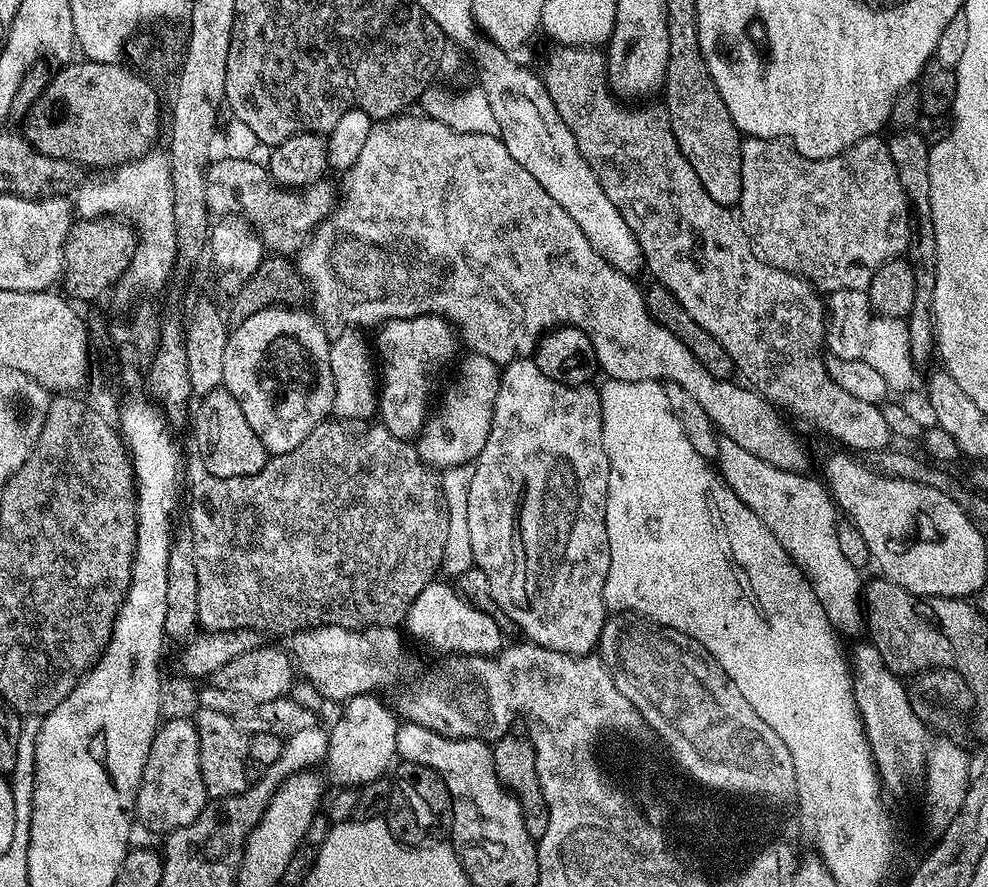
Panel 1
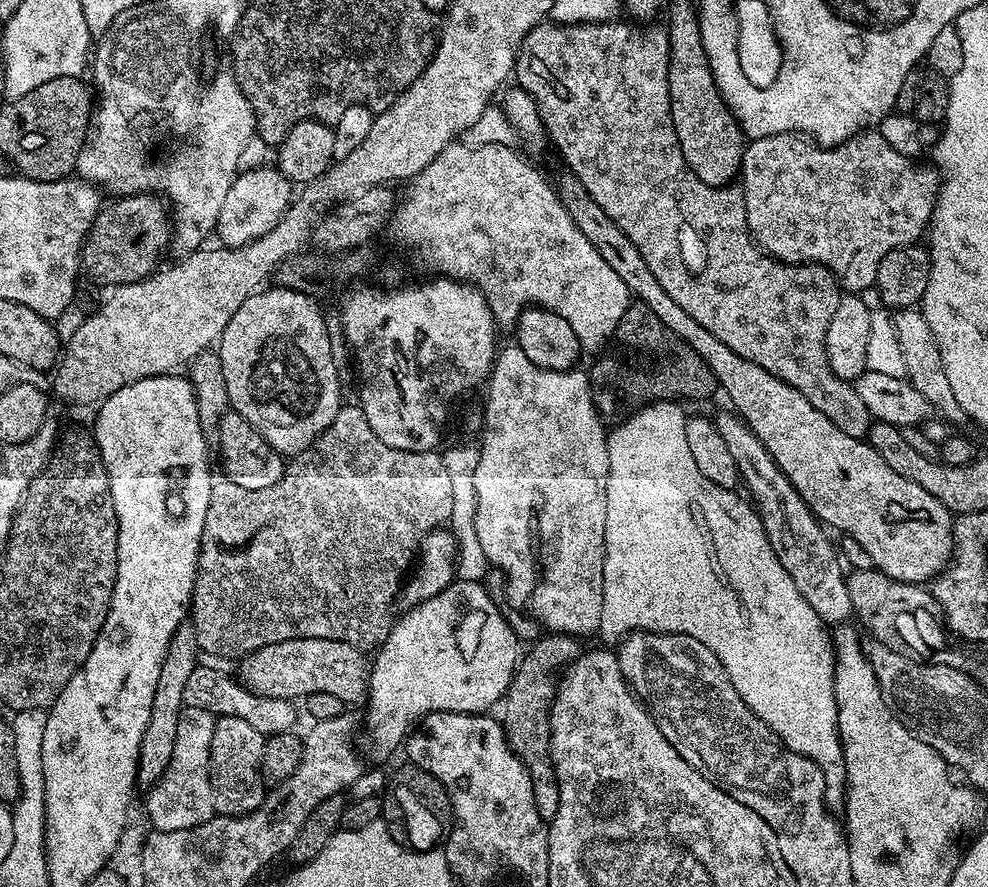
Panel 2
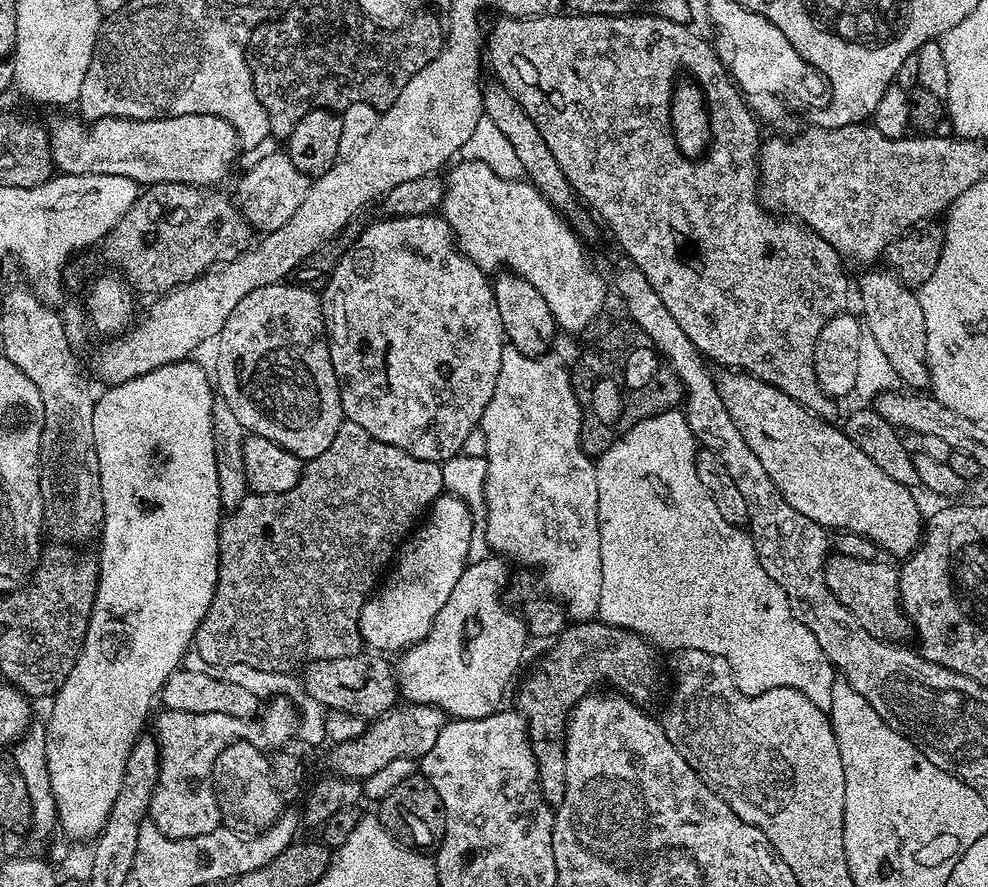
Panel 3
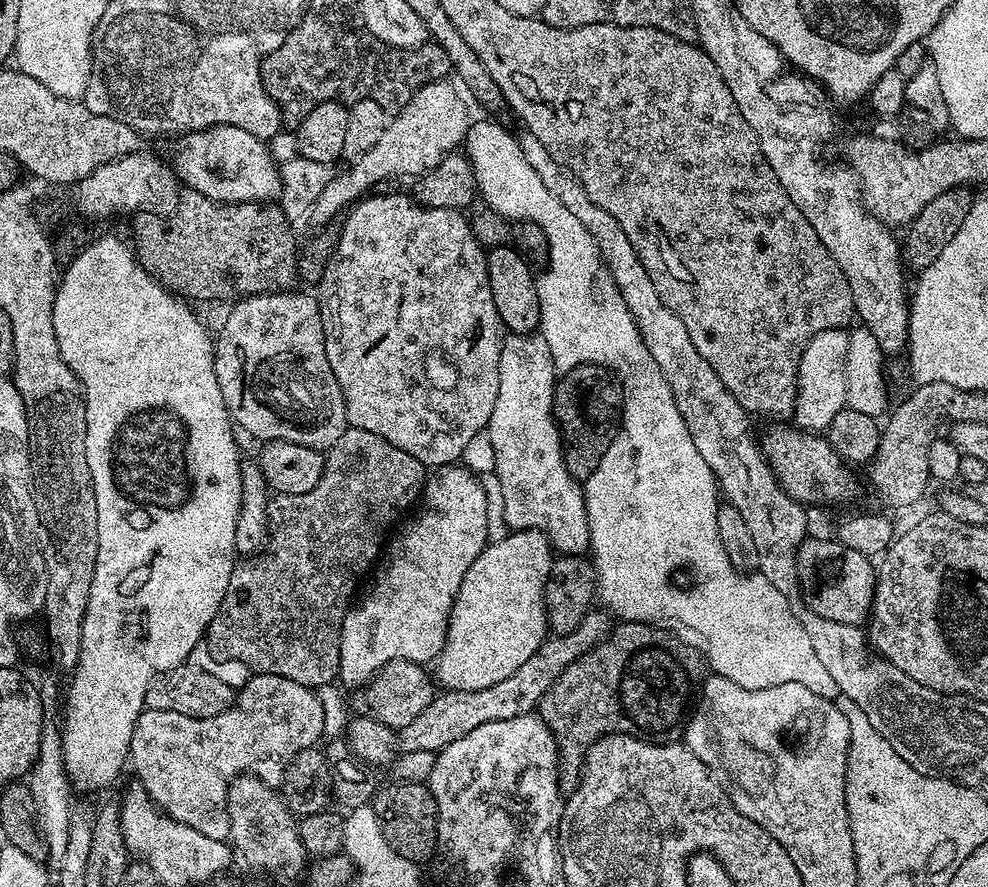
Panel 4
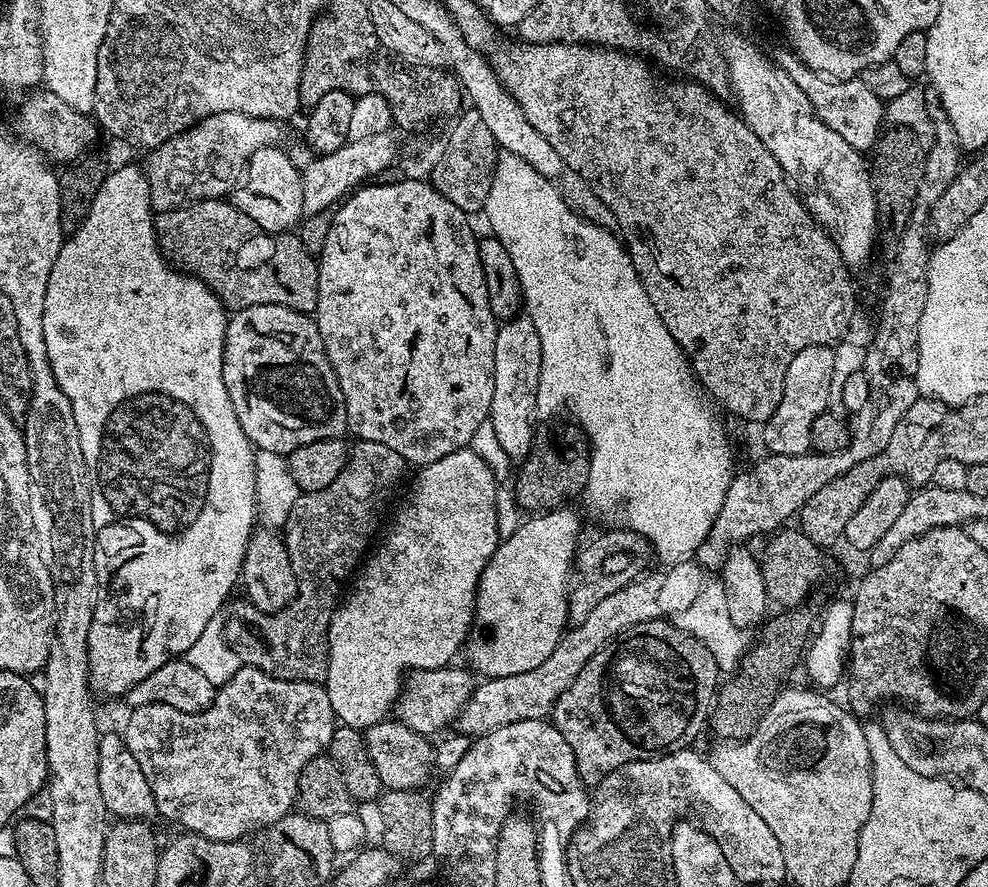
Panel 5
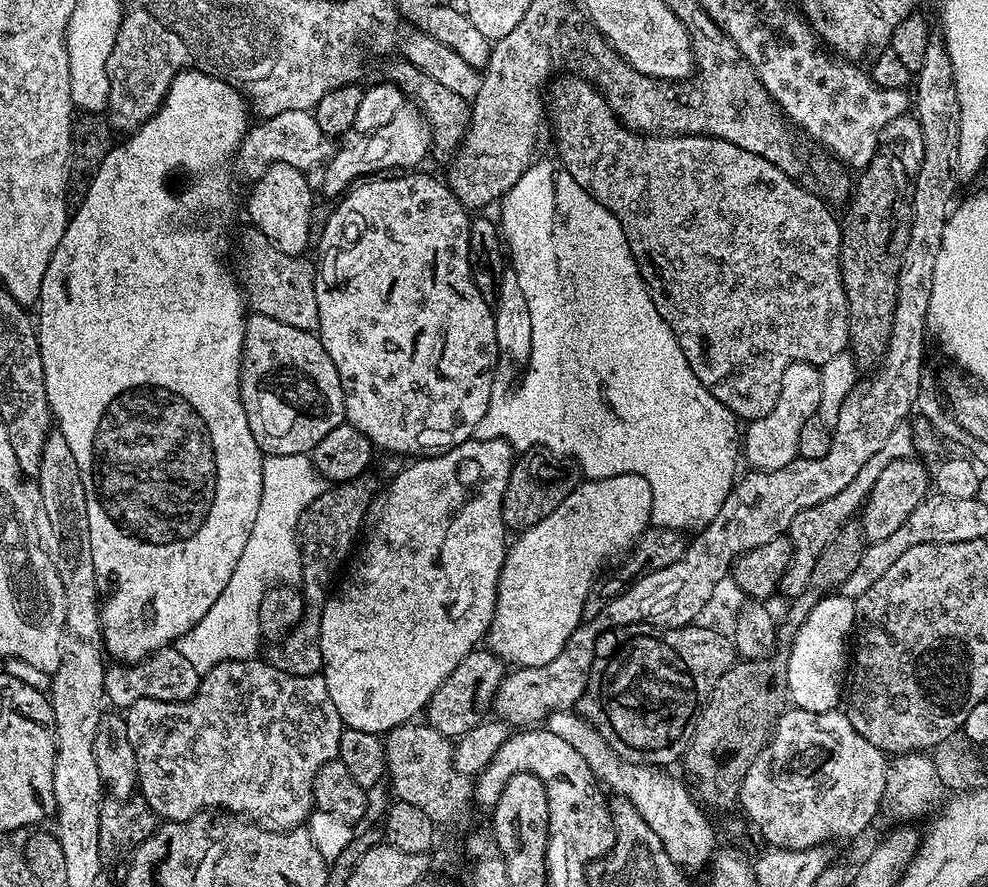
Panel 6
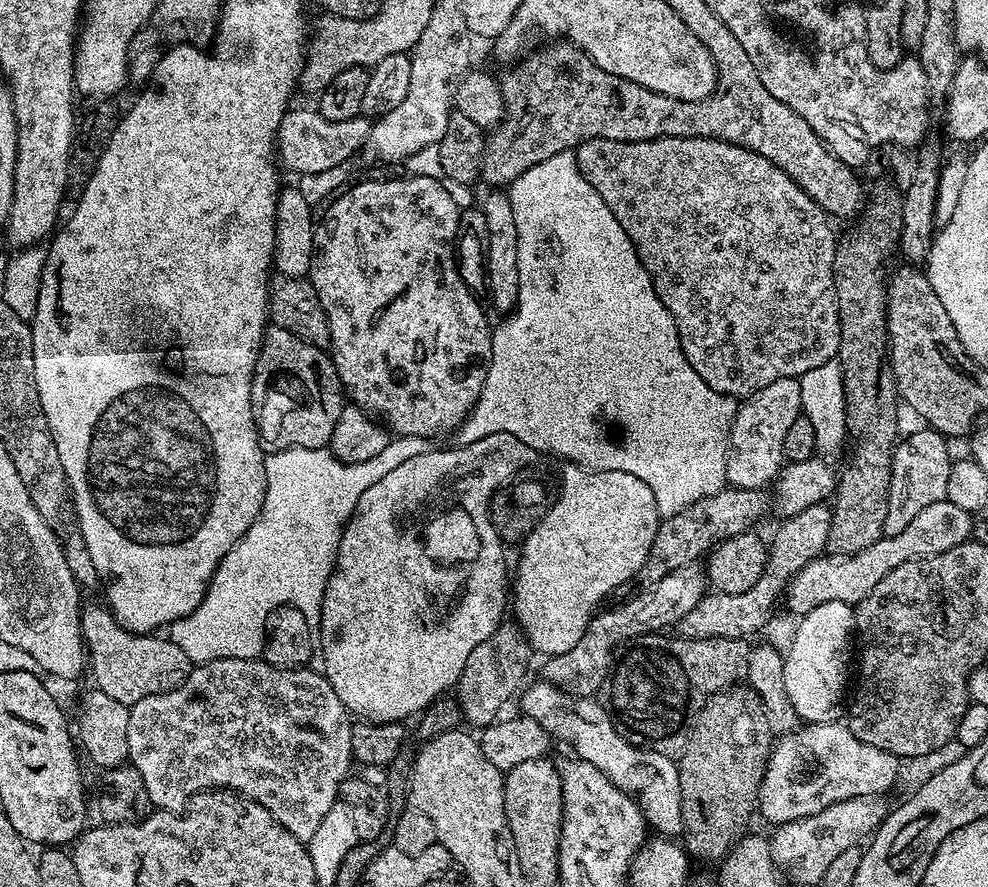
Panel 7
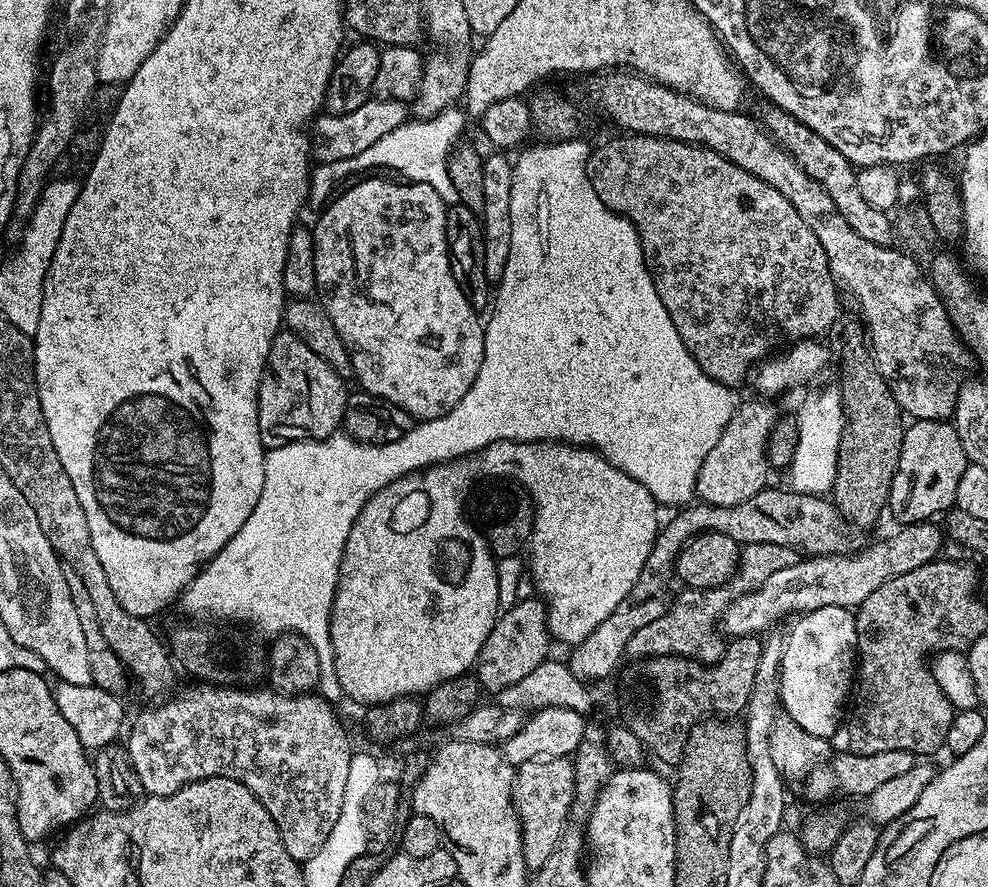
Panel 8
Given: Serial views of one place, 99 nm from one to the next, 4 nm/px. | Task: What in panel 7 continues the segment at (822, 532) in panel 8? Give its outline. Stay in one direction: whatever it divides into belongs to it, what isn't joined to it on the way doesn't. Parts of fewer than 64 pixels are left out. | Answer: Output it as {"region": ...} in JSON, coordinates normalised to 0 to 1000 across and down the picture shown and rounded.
{"region":[[[734,548],[730,555],[706,561],[694,575],[668,587],[666,602],[662,602],[662,616],[658,616],[656,631],[652,635],[647,653],[661,658],[682,643],[695,640],[705,635],[704,630],[721,621],[723,614],[739,604],[764,596],[765,590],[779,577],[779,559],[767,550],[743,550]]]}

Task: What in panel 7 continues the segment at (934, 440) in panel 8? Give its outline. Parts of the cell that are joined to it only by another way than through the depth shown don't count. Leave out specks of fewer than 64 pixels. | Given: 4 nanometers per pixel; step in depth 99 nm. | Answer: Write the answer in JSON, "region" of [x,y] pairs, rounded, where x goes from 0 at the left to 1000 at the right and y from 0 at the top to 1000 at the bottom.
{"region":[[[931,480],[928,487],[908,499],[903,508],[903,524],[901,525],[901,557],[897,570],[897,589],[895,603],[913,602],[925,584],[929,584],[932,575],[937,570],[945,570],[945,566],[956,563],[957,542],[962,539],[962,530],[966,522],[966,514],[960,511],[961,497],[952,489],[938,480]]]}

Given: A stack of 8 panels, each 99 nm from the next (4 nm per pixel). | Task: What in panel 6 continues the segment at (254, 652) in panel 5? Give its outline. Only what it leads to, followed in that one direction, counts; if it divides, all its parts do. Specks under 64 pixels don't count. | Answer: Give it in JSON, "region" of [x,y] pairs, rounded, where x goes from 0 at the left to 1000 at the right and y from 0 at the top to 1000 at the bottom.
{"region":[[[368,543],[342,546],[327,555],[305,582],[302,592],[302,612],[306,634],[304,654],[306,660],[308,658],[306,671],[311,684],[308,688],[308,696],[293,713],[291,718],[282,728],[272,729],[275,732],[269,736],[271,747],[281,755],[299,762],[319,762],[327,754],[324,732],[324,687],[328,684],[334,664],[341,653],[340,644],[344,639],[345,641],[349,639],[348,630],[352,626],[355,628],[361,617],[362,605],[369,594],[370,583],[374,577],[378,558],[378,551],[372,551]]]}

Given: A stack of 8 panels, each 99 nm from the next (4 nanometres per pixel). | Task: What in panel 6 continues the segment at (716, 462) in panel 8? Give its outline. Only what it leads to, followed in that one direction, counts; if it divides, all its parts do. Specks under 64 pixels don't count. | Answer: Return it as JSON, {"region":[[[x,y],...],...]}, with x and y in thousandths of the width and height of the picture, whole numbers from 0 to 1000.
{"region":[[[804,408],[796,413],[796,422],[791,422],[791,440],[787,440],[787,453],[783,453],[783,460],[779,467],[775,467],[766,474],[756,475],[754,485],[751,487],[751,514],[758,519],[762,529],[770,532],[787,530],[796,525],[800,520],[807,517],[808,488],[812,485],[816,471],[827,468],[830,462],[830,417],[827,411],[817,410],[816,408]]]}

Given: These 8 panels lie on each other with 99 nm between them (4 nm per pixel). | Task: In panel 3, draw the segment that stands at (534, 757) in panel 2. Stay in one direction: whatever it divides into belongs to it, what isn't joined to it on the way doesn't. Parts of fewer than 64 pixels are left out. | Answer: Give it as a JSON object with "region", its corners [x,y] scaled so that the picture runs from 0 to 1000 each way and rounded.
{"region":[[[606,697],[579,701],[571,711],[558,723],[555,736],[547,744],[547,750],[531,764],[522,780],[522,794],[527,807],[534,820],[534,835],[540,850],[540,859],[545,864],[545,882],[549,891],[549,900],[560,913],[567,910],[569,900],[573,895],[573,846],[571,844],[571,826],[575,824],[575,809],[579,805],[579,797],[589,786],[600,779],[602,771],[612,767],[620,771],[620,777],[644,791],[652,791],[656,785],[656,761],[659,760],[664,746],[665,732],[651,717],[642,715],[633,708],[617,706]]]}

